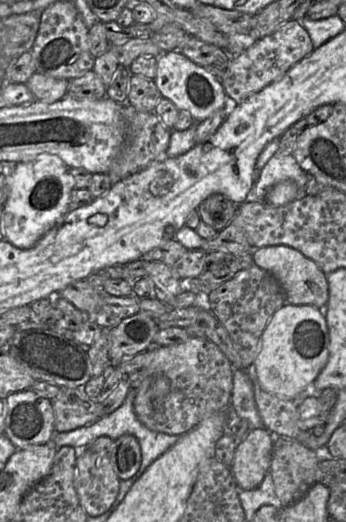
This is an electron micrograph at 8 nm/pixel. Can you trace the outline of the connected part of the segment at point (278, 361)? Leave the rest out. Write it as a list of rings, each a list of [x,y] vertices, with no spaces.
[[[284,304],[271,318],[260,340],[254,361],[261,387],[285,400],[297,401],[309,391],[329,357],[329,331],[323,309],[311,305]]]

